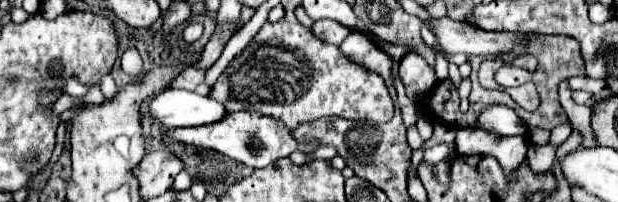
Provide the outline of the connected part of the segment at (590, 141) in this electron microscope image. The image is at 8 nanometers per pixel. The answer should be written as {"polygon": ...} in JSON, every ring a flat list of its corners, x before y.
{"polygon":[[560,82,558,94,560,94,560,104,562,104,564,112,568,114,568,120,572,122,572,128,578,128,584,134,584,144,582,146,596,146,596,140,594,140,592,128,590,128,592,110,586,104,576,104,572,100,572,90,570,90,568,82]]}

